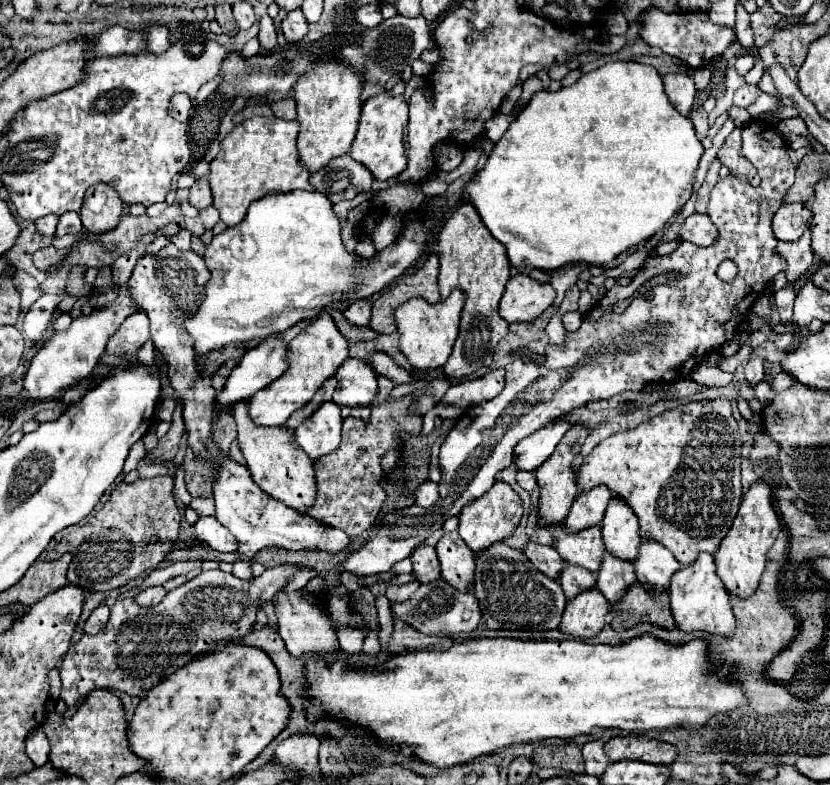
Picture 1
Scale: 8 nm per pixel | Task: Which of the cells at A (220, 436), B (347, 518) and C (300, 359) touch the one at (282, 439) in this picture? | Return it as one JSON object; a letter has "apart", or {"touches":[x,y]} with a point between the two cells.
{"A":{"touches":[235,423]},"B":{"touches":[316,487]},"C":{"touches":[257,424]}}

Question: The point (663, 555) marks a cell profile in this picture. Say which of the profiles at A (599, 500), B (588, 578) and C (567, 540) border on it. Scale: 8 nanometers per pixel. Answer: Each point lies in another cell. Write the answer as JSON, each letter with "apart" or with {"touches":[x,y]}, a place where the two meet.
{"A":"apart","B":"apart","C":"apart"}

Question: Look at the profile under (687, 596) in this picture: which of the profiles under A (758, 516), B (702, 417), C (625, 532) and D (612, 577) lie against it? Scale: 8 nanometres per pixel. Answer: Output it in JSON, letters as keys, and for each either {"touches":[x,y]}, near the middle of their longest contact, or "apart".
{"A":{"touches":[719,576]},"B":{"touches":[697,558]},"C":"apart","D":"apart"}

